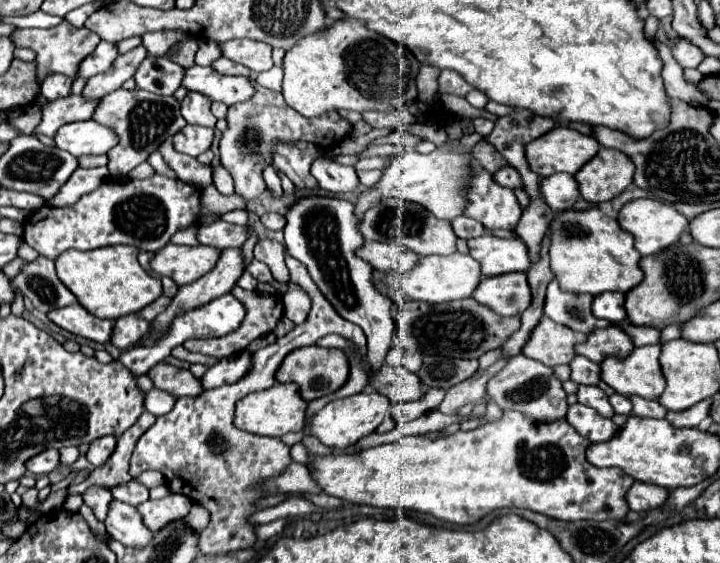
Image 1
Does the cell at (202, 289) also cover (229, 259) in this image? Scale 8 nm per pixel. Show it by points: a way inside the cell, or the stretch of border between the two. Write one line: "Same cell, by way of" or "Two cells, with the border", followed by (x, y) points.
Same cell, by way of (214, 292), (233, 270)

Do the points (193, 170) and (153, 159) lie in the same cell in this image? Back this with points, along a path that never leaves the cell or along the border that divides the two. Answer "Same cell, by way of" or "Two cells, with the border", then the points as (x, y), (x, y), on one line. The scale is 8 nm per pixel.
Two cells, with the border (158, 150), (163, 159), (165, 159), (165, 163), (175, 171), (177, 177)

